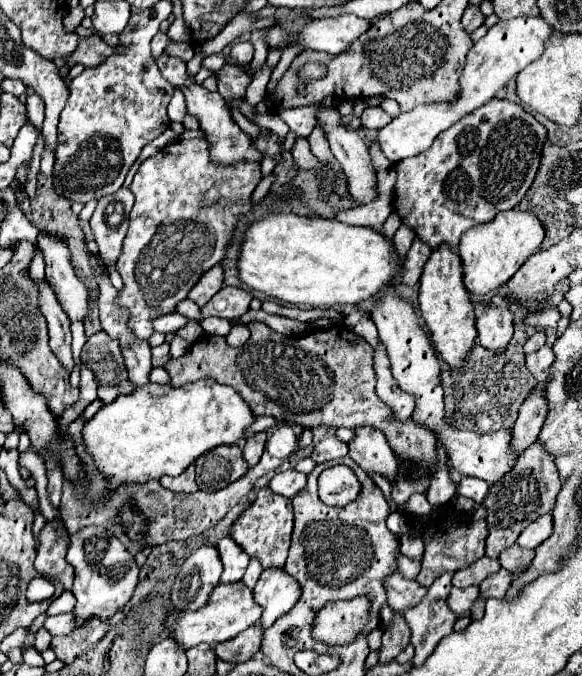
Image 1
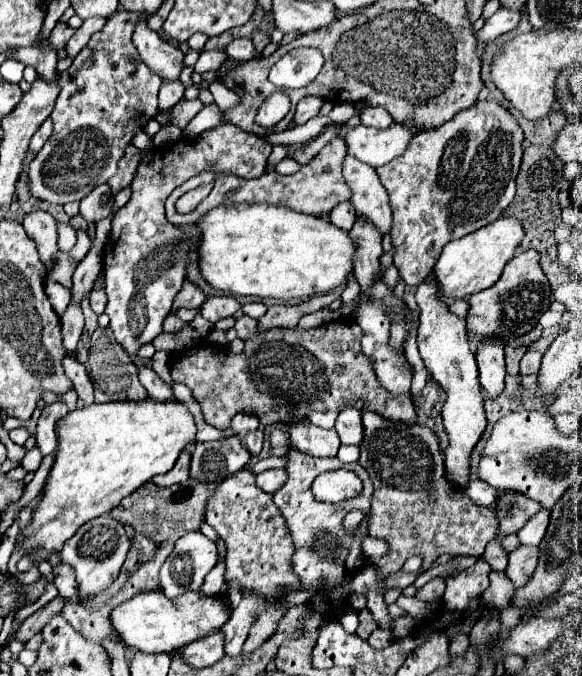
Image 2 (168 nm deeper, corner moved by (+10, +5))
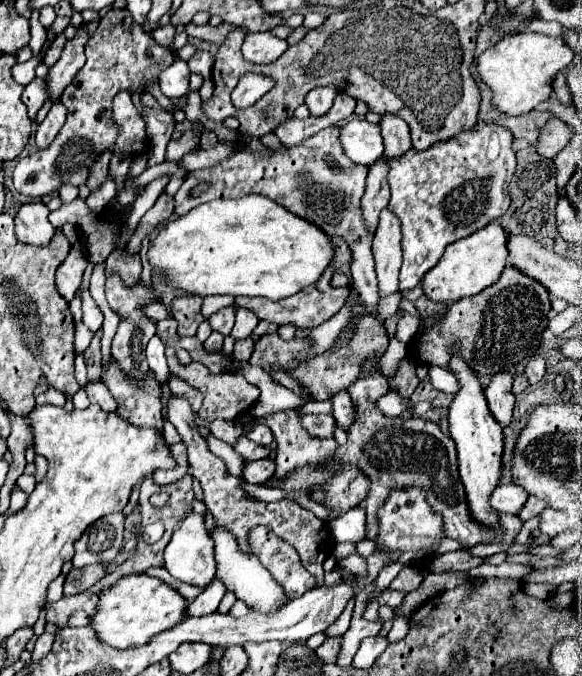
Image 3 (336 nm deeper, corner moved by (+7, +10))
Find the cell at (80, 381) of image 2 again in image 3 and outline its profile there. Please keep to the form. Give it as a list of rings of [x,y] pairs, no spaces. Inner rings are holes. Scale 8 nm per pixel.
[[[87,382],[85,384],[85,392],[87,392],[89,400],[93,404],[99,404],[103,410],[107,410],[107,412],[117,410],[113,396],[111,396],[111,392],[107,390],[107,386],[103,382]]]

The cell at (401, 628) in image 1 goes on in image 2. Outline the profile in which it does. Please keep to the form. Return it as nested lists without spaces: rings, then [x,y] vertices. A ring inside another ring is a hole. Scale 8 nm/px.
[[[370,589],[370,591],[366,593],[366,599],[368,599],[366,607],[372,611],[372,615],[374,615],[374,619],[378,621],[378,625],[380,625],[382,629],[390,629],[392,617],[388,615],[388,607],[386,607],[386,603],[384,603],[384,599],[382,599],[382,593],[376,591],[376,589]]]

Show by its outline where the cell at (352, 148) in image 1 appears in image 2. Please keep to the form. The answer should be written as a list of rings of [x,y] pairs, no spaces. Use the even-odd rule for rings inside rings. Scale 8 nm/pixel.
[[[346,155],[344,177],[352,189],[352,205],[356,207],[356,213],[370,219],[382,237],[388,235],[392,229],[392,209],[388,207],[388,193],[384,191],[376,171]]]

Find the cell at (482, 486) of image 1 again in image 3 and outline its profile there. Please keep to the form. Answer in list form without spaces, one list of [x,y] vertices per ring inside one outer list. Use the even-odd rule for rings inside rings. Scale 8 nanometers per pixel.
[[[499,484],[493,492],[491,492],[491,506],[497,512],[509,512],[509,514],[519,514],[523,502],[527,500],[527,494],[523,488],[515,486],[515,484]]]

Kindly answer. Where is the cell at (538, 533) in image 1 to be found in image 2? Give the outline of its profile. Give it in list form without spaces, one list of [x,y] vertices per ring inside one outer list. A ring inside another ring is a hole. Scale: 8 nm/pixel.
[[[538,511],[520,531],[520,543],[522,545],[540,545],[540,539],[544,539],[544,531],[548,527],[548,519],[550,519],[550,511]]]

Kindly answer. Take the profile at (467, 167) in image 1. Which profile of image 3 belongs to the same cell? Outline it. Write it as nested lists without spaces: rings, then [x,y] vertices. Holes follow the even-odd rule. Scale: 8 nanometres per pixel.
[[[477,122],[475,128],[435,142],[427,150],[411,148],[397,158],[385,158],[391,188],[389,206],[401,220],[403,230],[401,290],[415,288],[425,272],[441,260],[447,244],[477,232],[509,210],[509,182],[517,166],[511,144],[513,134],[509,128]]]

